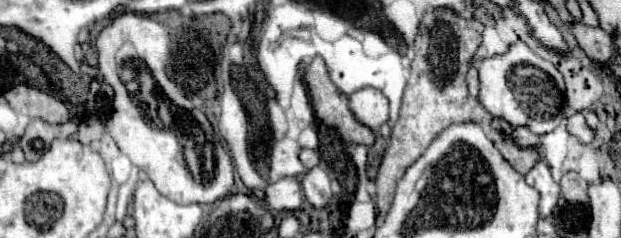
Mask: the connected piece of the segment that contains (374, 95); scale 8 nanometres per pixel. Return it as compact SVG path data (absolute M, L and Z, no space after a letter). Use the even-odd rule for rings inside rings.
M363 88L351 94L349 108L355 114L355 118L373 132L377 132L381 124L385 124L389 118L389 102L375 88Z

